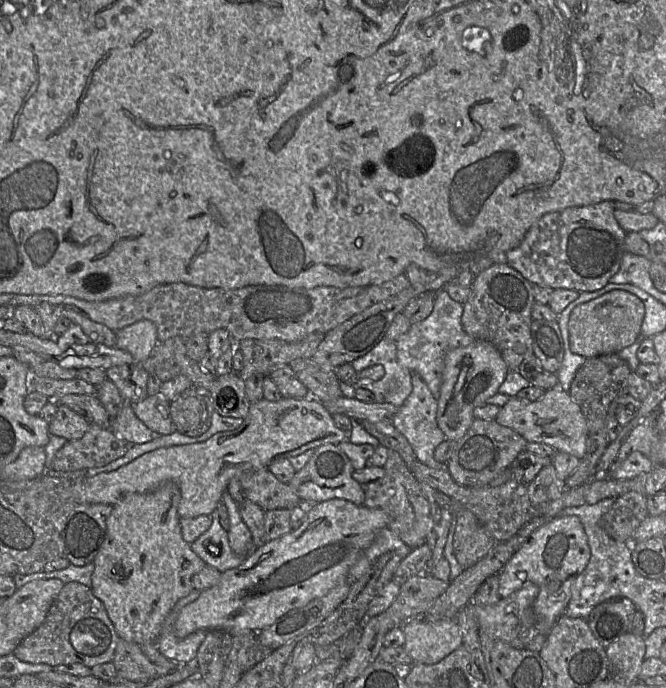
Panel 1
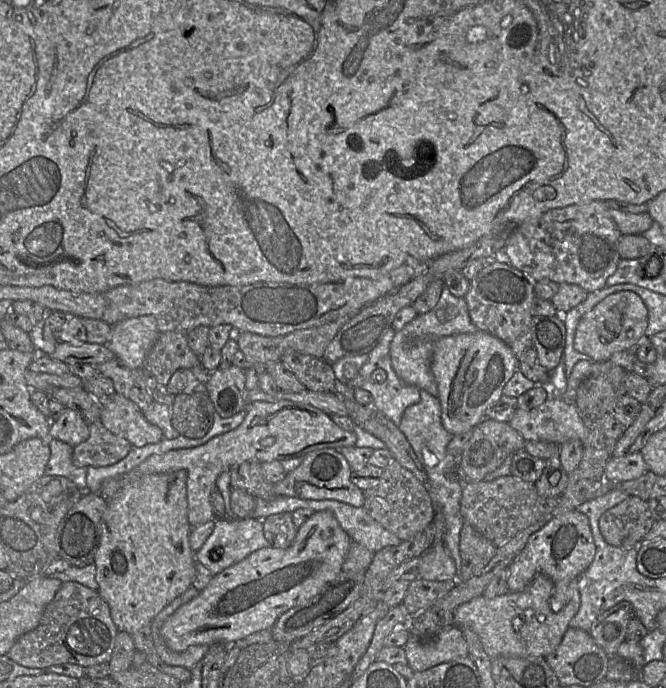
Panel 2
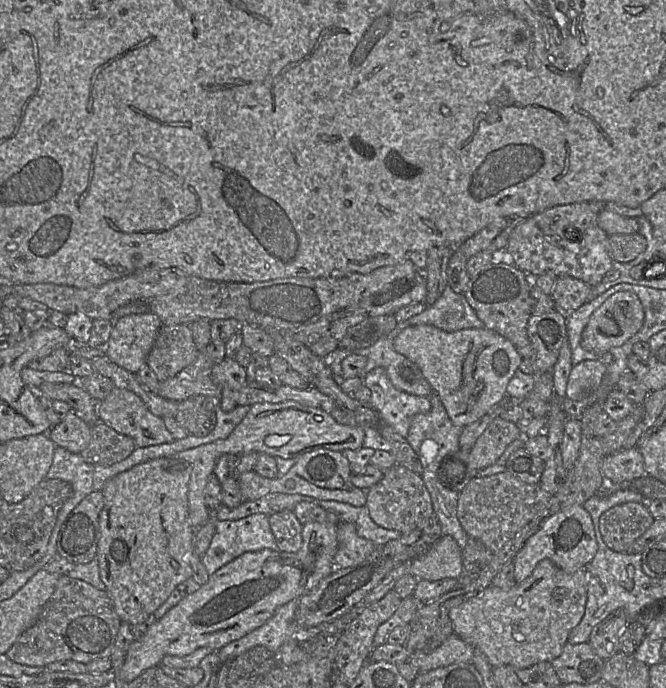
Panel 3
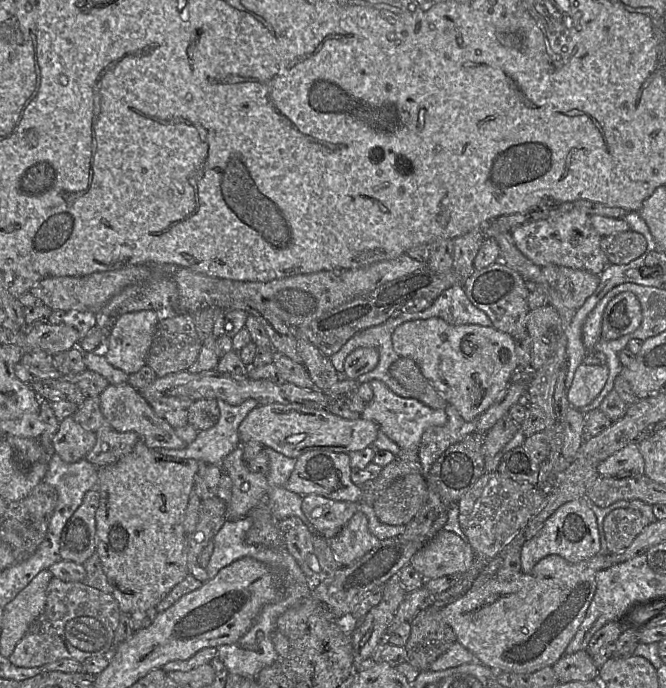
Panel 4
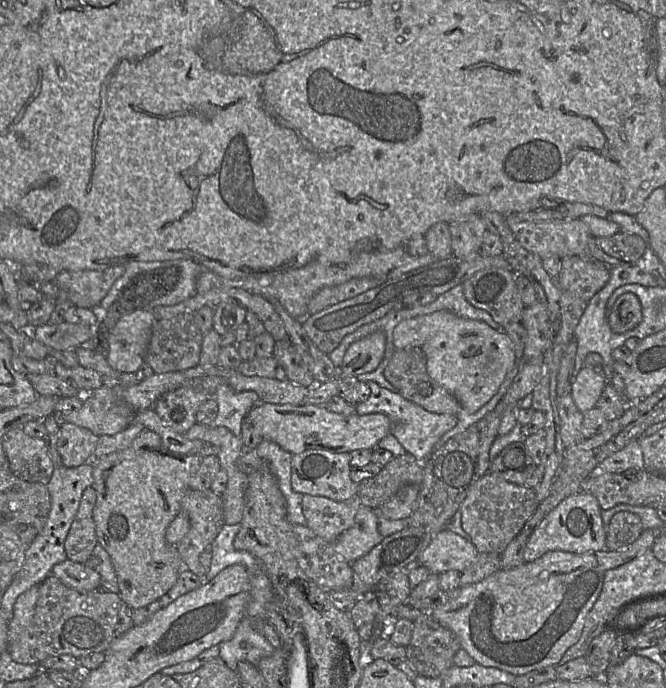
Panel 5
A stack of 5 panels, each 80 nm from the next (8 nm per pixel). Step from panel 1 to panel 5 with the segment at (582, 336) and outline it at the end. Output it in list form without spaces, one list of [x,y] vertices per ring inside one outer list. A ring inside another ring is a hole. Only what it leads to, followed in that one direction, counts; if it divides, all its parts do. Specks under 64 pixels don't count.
[[[632,293],[620,295],[610,310],[607,309],[607,318],[614,333],[621,334],[634,329],[642,320],[638,297]]]

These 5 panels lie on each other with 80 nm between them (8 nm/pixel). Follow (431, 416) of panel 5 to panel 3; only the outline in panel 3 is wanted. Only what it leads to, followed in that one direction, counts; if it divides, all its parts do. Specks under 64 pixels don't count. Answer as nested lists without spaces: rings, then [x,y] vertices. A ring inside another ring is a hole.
[[[382,367],[371,370],[364,377],[363,384],[371,391],[370,405],[379,413],[382,422],[405,438],[412,418],[431,409],[429,397],[398,390]]]

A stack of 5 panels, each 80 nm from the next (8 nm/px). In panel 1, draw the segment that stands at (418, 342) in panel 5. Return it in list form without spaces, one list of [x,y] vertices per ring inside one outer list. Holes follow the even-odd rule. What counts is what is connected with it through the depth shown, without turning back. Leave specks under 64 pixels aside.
[[[475,340],[469,346],[447,352],[437,411],[437,425],[444,433],[446,440],[458,442],[465,435],[475,419],[474,409],[487,404],[487,400],[498,393],[507,373],[508,367],[500,352],[487,341]]]

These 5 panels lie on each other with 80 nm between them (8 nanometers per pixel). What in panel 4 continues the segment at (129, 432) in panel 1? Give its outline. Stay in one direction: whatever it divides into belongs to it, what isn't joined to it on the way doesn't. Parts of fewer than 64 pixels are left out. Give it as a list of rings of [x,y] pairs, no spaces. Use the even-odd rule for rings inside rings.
[[[128,383],[109,384],[101,393],[100,410],[109,425],[118,432],[136,432],[151,449],[181,449],[186,443],[175,433],[175,429],[163,418],[158,417],[140,391]]]

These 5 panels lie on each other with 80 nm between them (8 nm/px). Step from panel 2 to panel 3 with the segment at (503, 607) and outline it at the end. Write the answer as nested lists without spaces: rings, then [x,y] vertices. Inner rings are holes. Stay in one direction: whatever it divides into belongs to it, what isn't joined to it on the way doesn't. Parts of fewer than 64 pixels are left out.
[[[543,559],[525,580],[509,589],[490,585],[476,596],[450,609],[454,633],[463,641],[479,648],[492,667],[511,665],[527,668],[538,662],[557,658],[568,642],[570,631],[581,621],[587,600],[587,568],[580,567],[574,572],[566,572],[550,559]]]

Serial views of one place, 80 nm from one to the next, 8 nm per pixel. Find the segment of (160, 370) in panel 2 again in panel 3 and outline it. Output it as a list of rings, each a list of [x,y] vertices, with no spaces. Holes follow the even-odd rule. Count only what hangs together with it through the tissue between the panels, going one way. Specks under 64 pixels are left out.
[[[191,324],[162,325],[148,355],[147,365],[155,372],[159,382],[178,375],[199,356]]]

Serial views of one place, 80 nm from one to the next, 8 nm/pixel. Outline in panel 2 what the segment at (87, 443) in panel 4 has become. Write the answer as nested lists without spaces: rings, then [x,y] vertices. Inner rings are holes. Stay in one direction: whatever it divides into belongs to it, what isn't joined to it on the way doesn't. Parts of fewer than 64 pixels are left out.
[[[64,408],[55,422],[50,422],[49,437],[75,447],[89,438],[89,424],[70,408]]]

